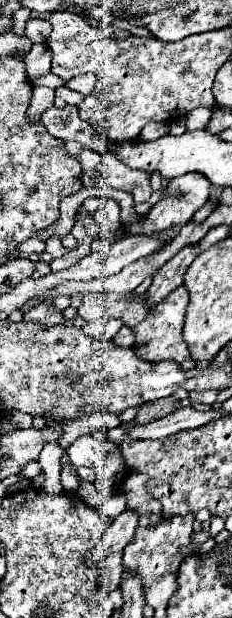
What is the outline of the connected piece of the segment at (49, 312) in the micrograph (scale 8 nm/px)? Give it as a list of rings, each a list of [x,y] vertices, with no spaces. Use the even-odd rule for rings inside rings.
[[[40,303],[40,305],[36,305],[24,313],[24,323],[28,323],[28,321],[38,321],[46,327],[54,327],[54,325],[64,323],[64,317],[50,303]]]

